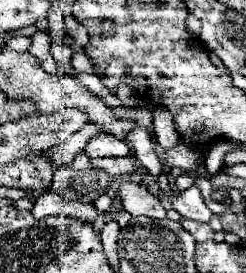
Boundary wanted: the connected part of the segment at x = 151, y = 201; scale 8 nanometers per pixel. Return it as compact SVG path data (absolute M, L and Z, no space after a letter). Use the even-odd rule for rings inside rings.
M124 182L120 186L120 200L126 212L132 216L148 216L150 218L164 218L166 210L158 202L158 198L142 184Z

